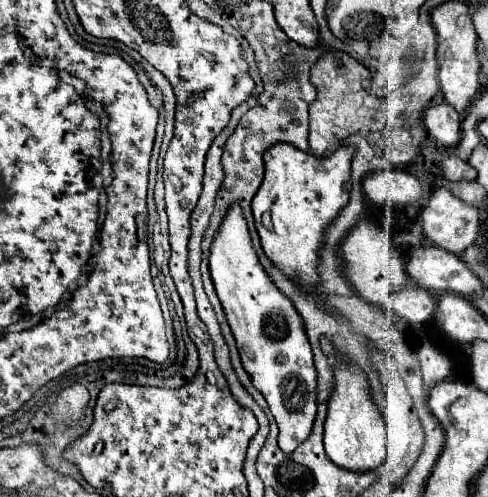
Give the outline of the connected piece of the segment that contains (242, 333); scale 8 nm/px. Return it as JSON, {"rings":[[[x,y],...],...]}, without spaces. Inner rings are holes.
{"rings":[[[233,204],[229,206],[213,242],[211,242],[211,256],[209,256],[209,268],[211,268],[211,280],[215,284],[217,296],[221,300],[223,312],[227,316],[227,322],[231,326],[231,332],[237,342],[237,350],[243,362],[243,368],[253,380],[253,386],[265,396],[269,410],[279,426],[279,448],[285,454],[291,454],[311,432],[315,412],[317,412],[317,370],[313,366],[313,352],[305,334],[305,326],[301,322],[301,316],[297,314],[293,302],[277,290],[277,286],[271,282],[269,274],[263,270],[255,248],[251,244],[251,236],[247,230],[247,222],[243,218],[241,206]]]}

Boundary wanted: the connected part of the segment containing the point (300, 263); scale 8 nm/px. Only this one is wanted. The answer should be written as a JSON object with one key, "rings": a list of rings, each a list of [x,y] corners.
{"rings":[[[283,142],[273,144],[263,154],[265,176],[251,202],[255,226],[265,254],[301,286],[317,284],[317,258],[325,228],[349,200],[353,154],[355,146],[339,146],[335,152],[317,158]]]}

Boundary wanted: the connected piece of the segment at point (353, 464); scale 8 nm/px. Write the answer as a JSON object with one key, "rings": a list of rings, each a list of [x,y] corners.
{"rings":[[[347,362],[339,364],[339,368],[335,370],[335,390],[333,390],[331,400],[329,400],[329,414],[325,420],[325,452],[327,452],[327,456],[337,466],[347,468],[347,470],[365,470],[365,472],[377,470],[379,464],[383,462],[383,458],[386,458],[386,437],[385,422],[383,422],[379,408],[371,400],[365,374],[361,370],[357,370],[357,366],[349,366]]]}

